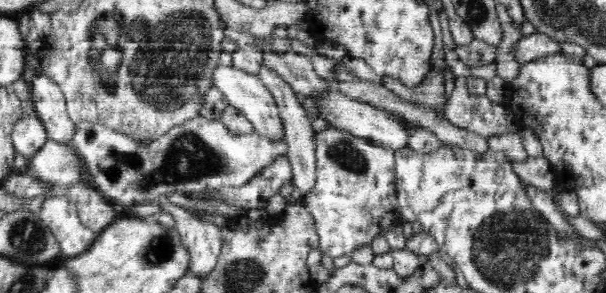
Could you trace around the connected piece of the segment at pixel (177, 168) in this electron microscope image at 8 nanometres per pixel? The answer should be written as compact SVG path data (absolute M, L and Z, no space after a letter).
M199 114L185 124L171 129L162 137L144 142L102 124L81 121L75 123L70 145L79 152L83 164L87 166L87 172L91 176L90 184L95 184L93 188L112 204L125 206L145 203L145 200L153 200L153 198L167 197L169 192L175 190L191 194L205 190L215 192L225 187L241 188L253 180L261 170L273 164L277 158L286 156L289 148L286 139L269 139L255 131L251 134L233 134L220 120L207 120Z

